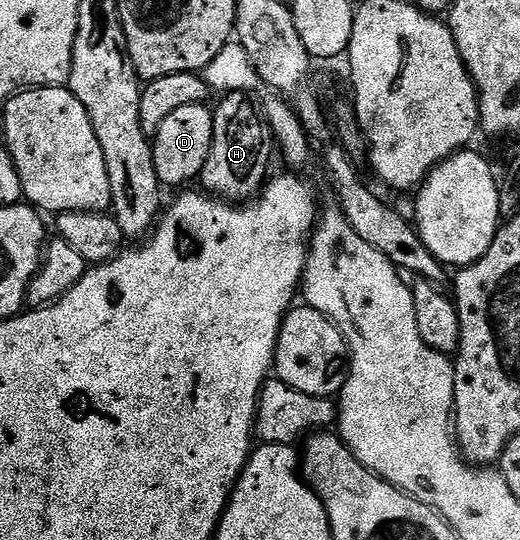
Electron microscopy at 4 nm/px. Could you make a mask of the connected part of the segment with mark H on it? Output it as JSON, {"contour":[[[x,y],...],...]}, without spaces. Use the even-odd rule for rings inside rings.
{"contour":[[[230,92],[214,110],[214,131],[212,132],[212,148],[208,152],[208,160],[204,164],[200,175],[201,189],[205,193],[231,204],[246,204],[257,199],[262,192],[262,187],[268,181],[270,170],[270,157],[276,154],[276,139],[274,131],[261,105],[253,102],[251,95],[246,92]]]}

